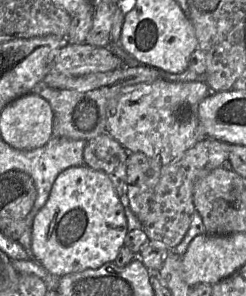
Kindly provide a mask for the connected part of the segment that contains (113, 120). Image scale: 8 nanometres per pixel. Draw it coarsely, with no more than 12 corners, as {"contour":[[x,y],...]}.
{"contour":[[159,78],[110,103],[106,133],[164,166],[207,137],[202,80]]}

